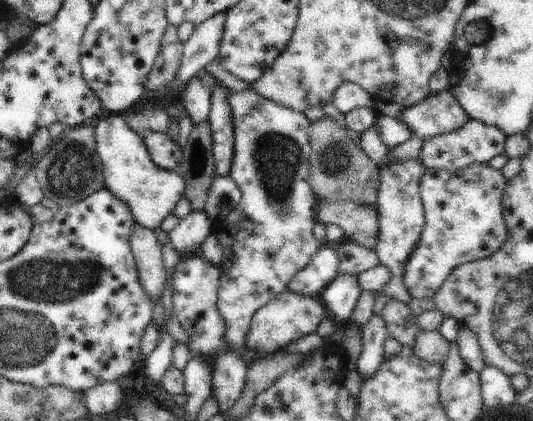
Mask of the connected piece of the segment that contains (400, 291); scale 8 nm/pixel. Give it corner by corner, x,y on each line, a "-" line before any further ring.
376,123
361,134
361,149
380,167
380,186
375,203
378,211
378,263
388,267
392,274
383,292
387,299
396,299
408,304
412,295
404,284
405,266
417,247
425,225
424,207
420,194
420,181
426,167
419,158
406,162
391,162
388,153
392,152
382,141

